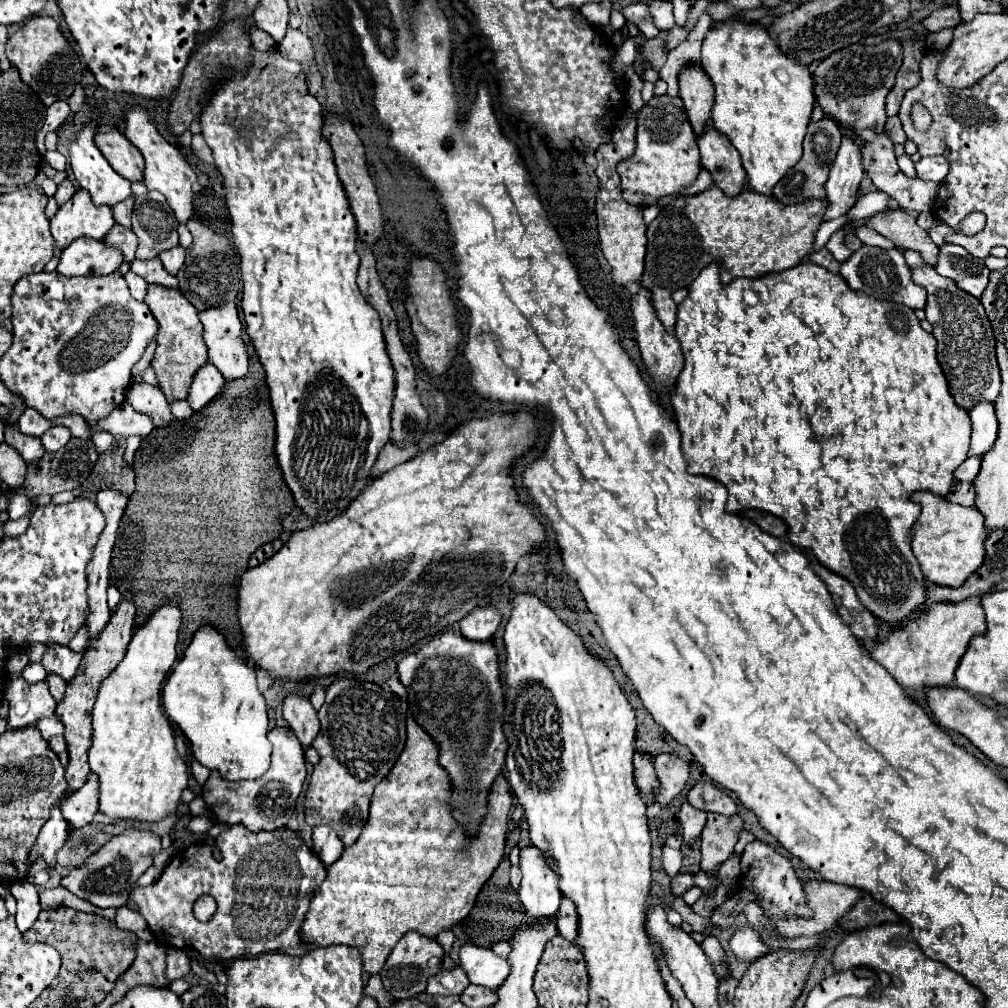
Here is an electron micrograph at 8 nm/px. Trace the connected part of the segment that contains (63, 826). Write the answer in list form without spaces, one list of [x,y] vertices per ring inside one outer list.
[[[64,794],[50,810],[50,818],[48,822],[42,826],[38,838],[36,838],[36,844],[32,848],[32,860],[38,862],[38,860],[44,860],[48,866],[54,866],[56,864],[56,854],[58,850],[64,846],[66,838],[68,838],[68,822],[66,818],[62,816],[62,810],[60,806],[68,800],[68,794]]]

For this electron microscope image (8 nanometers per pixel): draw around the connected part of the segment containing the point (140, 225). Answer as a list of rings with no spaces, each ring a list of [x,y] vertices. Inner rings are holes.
[[[162,194],[150,200],[134,200],[132,232],[138,236],[136,258],[154,258],[162,250],[174,248],[178,244],[176,228],[178,220]]]

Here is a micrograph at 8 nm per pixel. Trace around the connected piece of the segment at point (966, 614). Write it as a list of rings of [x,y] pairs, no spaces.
[[[968,598],[960,604],[936,604],[928,612],[910,618],[904,626],[890,632],[884,642],[876,642],[870,656],[880,662],[896,682],[908,692],[948,688],[954,682],[956,666],[972,636],[986,632],[980,598]]]

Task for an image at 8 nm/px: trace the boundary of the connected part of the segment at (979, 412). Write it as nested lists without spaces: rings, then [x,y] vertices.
[[[990,402],[976,404],[968,414],[972,422],[972,442],[968,456],[982,456],[996,442],[996,432],[998,432],[996,414]]]

